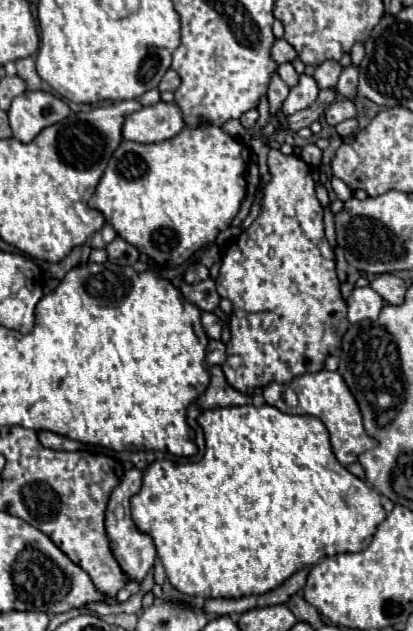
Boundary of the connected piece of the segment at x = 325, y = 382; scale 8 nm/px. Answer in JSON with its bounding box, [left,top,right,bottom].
[263,370,375,466]

